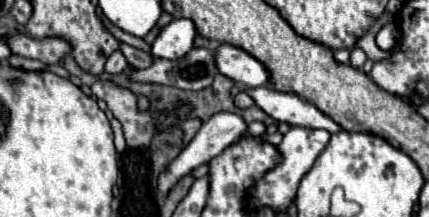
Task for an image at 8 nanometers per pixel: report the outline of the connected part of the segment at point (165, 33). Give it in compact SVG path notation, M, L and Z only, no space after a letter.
M174 19L160 31L156 41L152 43L152 55L158 59L180 59L192 49L194 37L196 31L192 21Z

